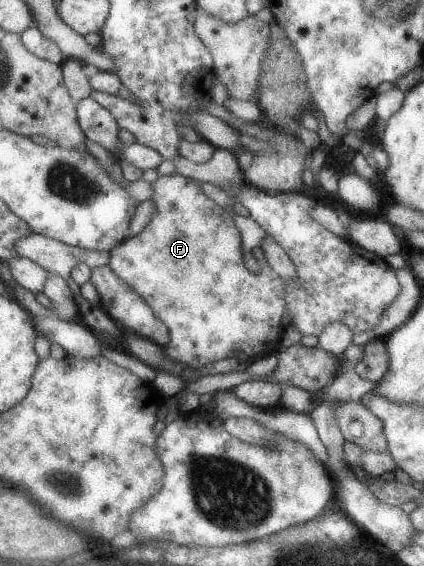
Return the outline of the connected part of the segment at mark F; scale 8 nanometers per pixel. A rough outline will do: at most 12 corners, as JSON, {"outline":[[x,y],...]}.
{"outline":[[158,176],[107,266],[199,368],[275,353],[283,279],[230,213]]}

